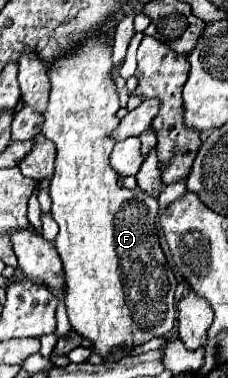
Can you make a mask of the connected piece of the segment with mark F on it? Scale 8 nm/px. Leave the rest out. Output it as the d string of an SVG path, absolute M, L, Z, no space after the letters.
M115 18L109 20L101 32L105 36L89 38L71 56L59 58L49 70L51 96L47 112L43 114L43 130L55 146L55 174L51 178L51 216L59 224L59 234L55 238L55 248L63 260L65 268L65 308L69 322L77 334L93 344L93 352L105 362L115 362L127 356L131 350L139 348L155 336L165 336L175 326L175 288L177 280L159 244L159 230L155 226L159 204L157 198L143 192L141 188L125 188L119 184L119 174L113 172L109 164L111 148L115 140L109 136L117 126L119 98L115 82L109 78L111 70L111 40L115 32Z

